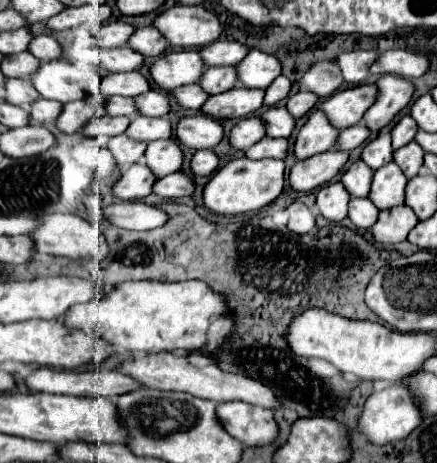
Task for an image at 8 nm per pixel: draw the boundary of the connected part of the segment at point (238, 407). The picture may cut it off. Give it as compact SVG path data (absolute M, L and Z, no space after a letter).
M224 402L216 406L222 426L244 446L268 446L278 438L278 422L272 410L248 406L246 402Z

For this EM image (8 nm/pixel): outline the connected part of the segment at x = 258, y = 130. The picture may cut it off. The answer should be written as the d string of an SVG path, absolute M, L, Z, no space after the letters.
M252 116L252 118L240 120L232 128L232 132L230 132L230 144L234 148L238 148L238 150L248 150L256 142L260 142L264 136L266 136L264 120L258 118L258 116Z

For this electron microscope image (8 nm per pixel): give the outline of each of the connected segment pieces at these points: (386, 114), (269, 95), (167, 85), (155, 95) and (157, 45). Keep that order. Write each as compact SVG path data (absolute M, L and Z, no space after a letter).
M384 76L376 82L380 90L380 98L376 100L376 106L364 114L364 122L372 132L382 130L388 126L412 100L414 96L414 84L400 76Z
M280 76L272 82L272 86L268 86L266 90L266 98L264 98L264 104L270 108L270 106L276 106L278 102L286 100L288 94L290 94L290 88L292 88L292 82L286 78L286 76Z
M182 50L182 52L166 52L164 56L156 58L156 62L150 68L150 74L162 90L170 92L178 86L198 84L204 70L206 64L198 52Z
M150 90L148 94L136 96L136 106L144 116L166 116L170 112L168 94L162 90Z
M148 26L148 28L138 28L132 34L128 46L148 58L154 58L154 56L164 54L164 50L168 48L168 42L154 26Z

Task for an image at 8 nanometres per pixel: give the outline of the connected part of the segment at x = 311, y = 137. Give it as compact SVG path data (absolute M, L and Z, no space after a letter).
M312 110L308 122L300 128L300 134L294 144L294 154L298 160L306 160L314 154L322 154L334 148L338 138L338 128L330 124L322 110Z

